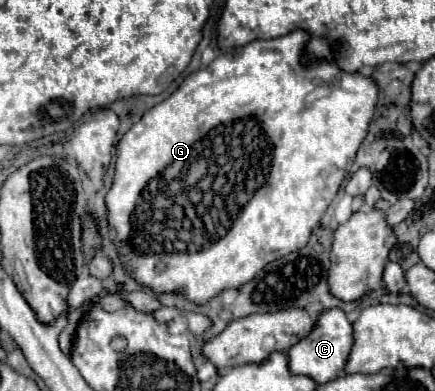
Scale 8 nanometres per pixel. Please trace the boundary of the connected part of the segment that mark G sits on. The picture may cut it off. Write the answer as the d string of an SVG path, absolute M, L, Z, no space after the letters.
M293 31L293 33L285 35L285 37L277 37L277 39L269 39L269 41L251 41L251 43L247 43L247 45L243 45L241 49L221 53L207 69L199 69L199 71L191 73L191 75L181 83L181 87L179 87L173 95L169 95L165 101L161 101L159 105L155 105L153 109L149 109L149 111L119 139L119 143L117 143L117 159L115 159L115 175L113 175L111 189L109 189L107 195L105 195L105 207L107 207L107 221L109 221L109 227L115 231L113 245L117 247L121 265L123 265L125 273L131 275L139 285L149 287L149 289L155 291L155 293L171 293L171 291L175 291L175 293L185 295L185 297L187 297L191 303L195 303L195 305L205 305L205 303L209 303L213 297L217 297L221 291L225 291L225 289L239 289L241 285L249 283L267 263L277 261L277 259L281 259L281 257L285 257L285 255L289 255L289 253L293 253L293 251L297 251L297 249L301 249L301 247L307 245L313 227L319 225L319 221L321 221L325 209L327 209L329 203L333 201L333 197L335 197L335 193L337 193L341 181L345 179L345 175L349 173L349 169L351 169L351 165L353 165L353 157L355 157L357 149L359 149L359 145L361 145L361 141L363 141L363 137L365 137L365 133L367 133L369 121L371 121L371 117L373 117L373 109L375 109L375 103L377 103L377 85L375 85L375 81L373 81L371 77L363 77L363 75L359 75L359 73L345 73L345 71L341 71L335 63L321 61L321 63L313 63L313 65L309 65L309 67L301 65L301 53L303 53L305 43L307 43L307 33L305 33L305 31Z

